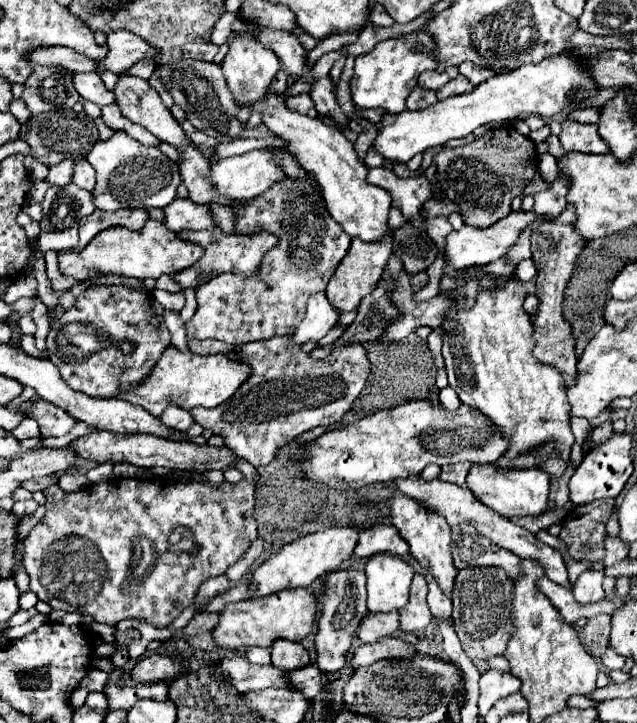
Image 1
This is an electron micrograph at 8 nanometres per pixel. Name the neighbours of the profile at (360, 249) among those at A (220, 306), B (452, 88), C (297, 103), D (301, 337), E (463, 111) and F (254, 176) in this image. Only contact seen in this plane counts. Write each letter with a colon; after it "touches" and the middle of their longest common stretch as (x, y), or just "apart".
A: touches (338, 265)
B: apart
C: apart
D: touches (332, 303)
E: apart
F: apart

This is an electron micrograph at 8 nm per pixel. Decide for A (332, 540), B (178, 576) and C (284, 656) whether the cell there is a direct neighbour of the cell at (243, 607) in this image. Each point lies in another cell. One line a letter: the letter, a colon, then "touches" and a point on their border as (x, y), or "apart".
A: touches (279, 591)
B: apart
C: touches (284, 639)

